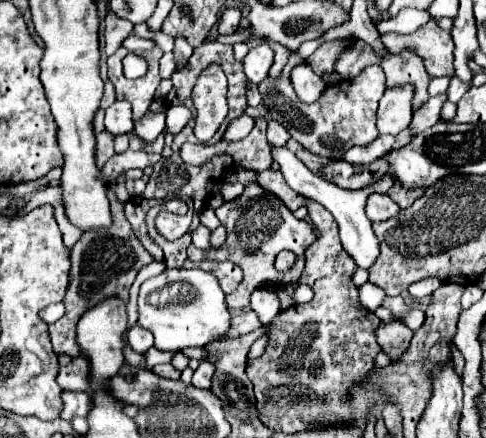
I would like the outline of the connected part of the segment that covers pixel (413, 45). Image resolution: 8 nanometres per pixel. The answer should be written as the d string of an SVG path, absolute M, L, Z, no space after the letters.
M436 20L426 22L412 34L382 34L382 42L390 54L410 50L424 60L426 72L436 76L452 74L454 68L454 42L450 32L442 30Z

